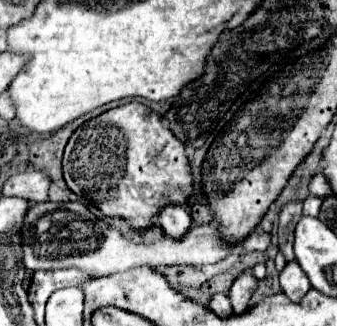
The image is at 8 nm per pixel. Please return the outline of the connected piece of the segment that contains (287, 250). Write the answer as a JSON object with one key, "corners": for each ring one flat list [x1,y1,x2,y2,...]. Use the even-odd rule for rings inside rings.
{"corners":[[294,201,288,203,282,211,280,211,280,219,278,219,278,237,280,237,280,251,284,253,286,261,294,261,294,225,300,221,302,217,302,201]]}

